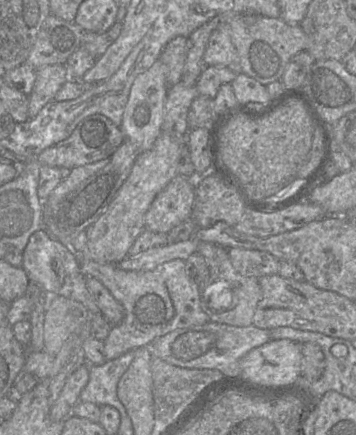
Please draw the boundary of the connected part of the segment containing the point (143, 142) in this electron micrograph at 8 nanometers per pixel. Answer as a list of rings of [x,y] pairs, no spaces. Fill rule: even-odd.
[[[160,59],[148,70],[139,74],[131,86],[120,130],[125,140],[136,145],[140,152],[149,150],[162,132],[167,93],[167,68]]]

